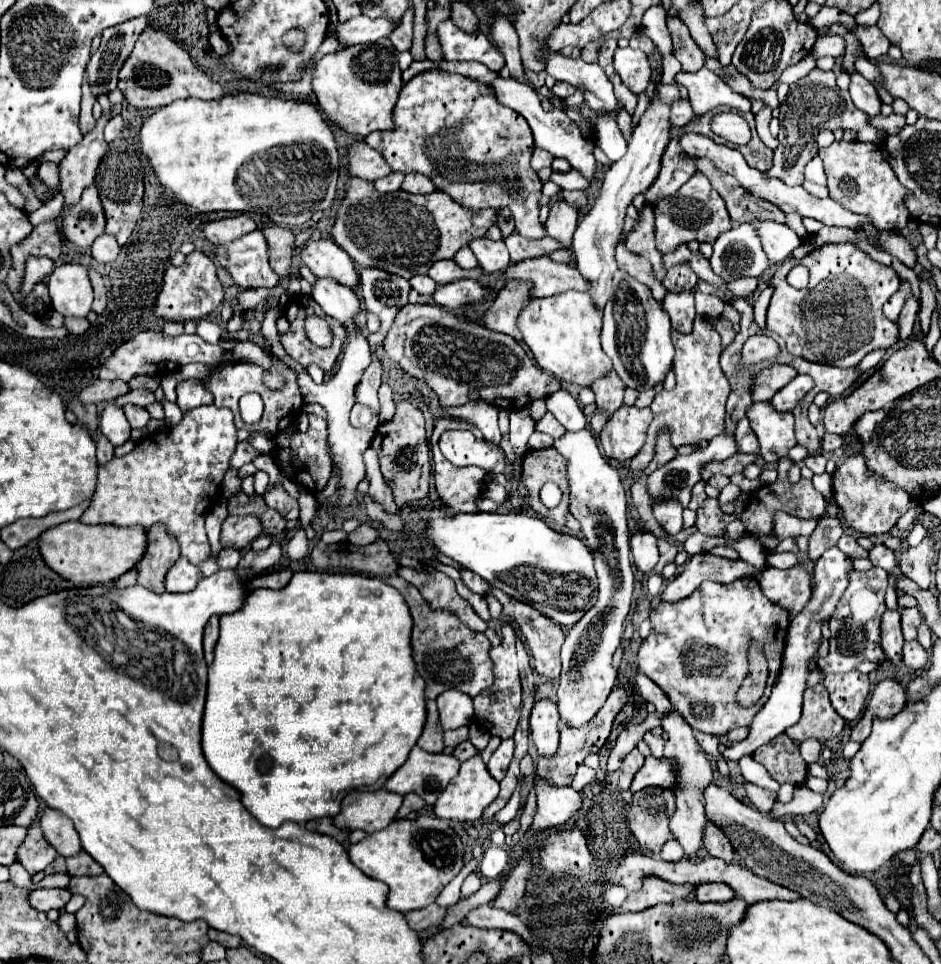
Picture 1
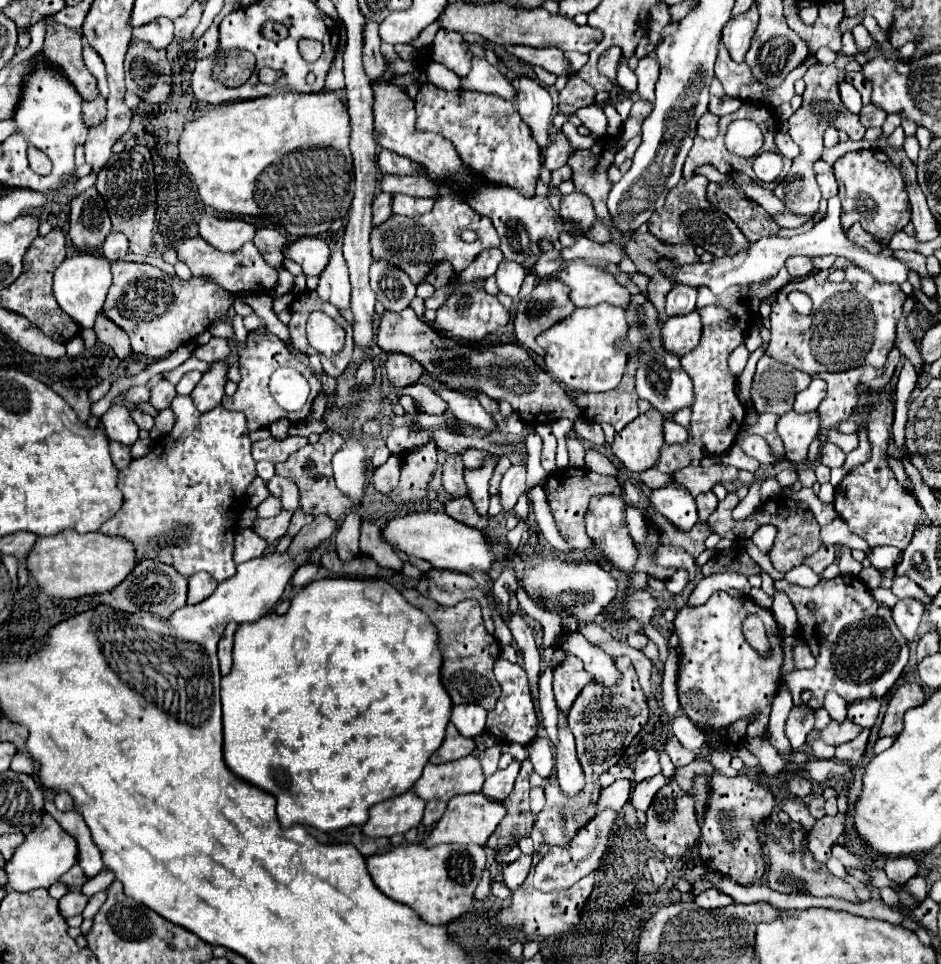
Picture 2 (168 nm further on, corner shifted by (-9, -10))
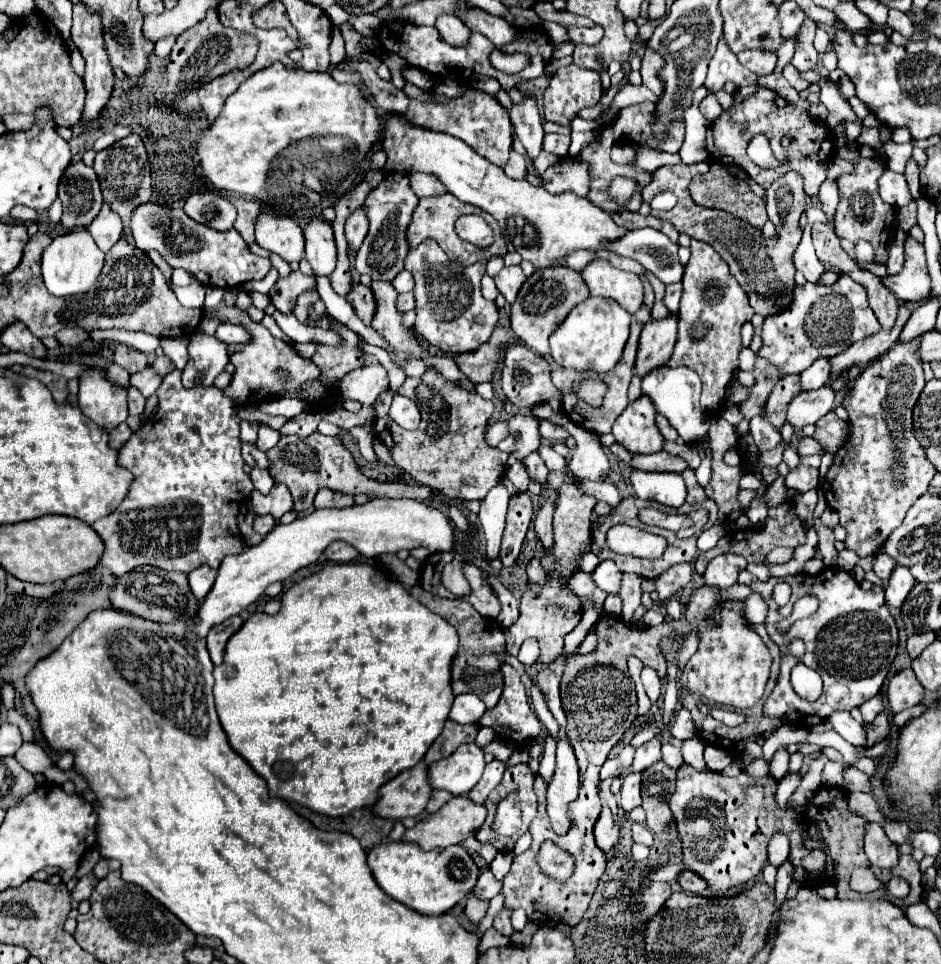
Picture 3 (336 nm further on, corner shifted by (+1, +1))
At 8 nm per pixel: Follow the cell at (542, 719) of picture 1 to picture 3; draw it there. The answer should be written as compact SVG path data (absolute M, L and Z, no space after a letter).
M559 739L557 743L557 767L547 787L547 814L553 831L565 835L571 827L571 819L567 815L567 805L579 793L579 767L575 753L567 739Z

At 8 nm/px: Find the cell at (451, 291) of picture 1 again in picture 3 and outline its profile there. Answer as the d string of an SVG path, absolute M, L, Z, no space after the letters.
M427 239L417 249L409 251L409 255L405 257L405 269L415 277L417 319L413 327L419 335L447 353L475 351L479 345L489 341L499 321L499 309L495 301L487 301L481 295L479 281L485 273L485 261L463 267L447 259L437 241Z

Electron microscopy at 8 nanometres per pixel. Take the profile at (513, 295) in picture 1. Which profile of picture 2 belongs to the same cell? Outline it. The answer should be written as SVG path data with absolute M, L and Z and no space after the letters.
M553 278L541 280L529 298L519 302L519 310L513 322L519 344L527 346L539 356L545 356L545 350L535 342L537 336L545 332L545 328L557 324L557 320L571 316L575 308L577 306L569 302L569 288L565 288L565 284Z

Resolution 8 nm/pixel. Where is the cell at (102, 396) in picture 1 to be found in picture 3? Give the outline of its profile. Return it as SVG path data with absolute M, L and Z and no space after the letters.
M149 367L143 369L141 373L131 375L131 385L133 385L135 389L139 389L145 399L151 397L151 395L157 391L157 387L161 385L161 381L163 381L163 379L159 379L159 375L157 375L153 369L149 369Z

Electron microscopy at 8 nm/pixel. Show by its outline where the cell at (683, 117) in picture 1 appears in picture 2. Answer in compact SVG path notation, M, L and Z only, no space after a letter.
M705 112L697 124L697 134L707 140L713 140L719 134L719 118L711 112Z

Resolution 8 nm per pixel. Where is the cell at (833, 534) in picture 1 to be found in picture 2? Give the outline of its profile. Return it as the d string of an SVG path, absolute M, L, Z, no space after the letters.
M821 546L813 556L805 558L803 564L807 564L813 572L821 574L821 572L823 572L835 558L837 558L837 550L835 550L835 546Z

